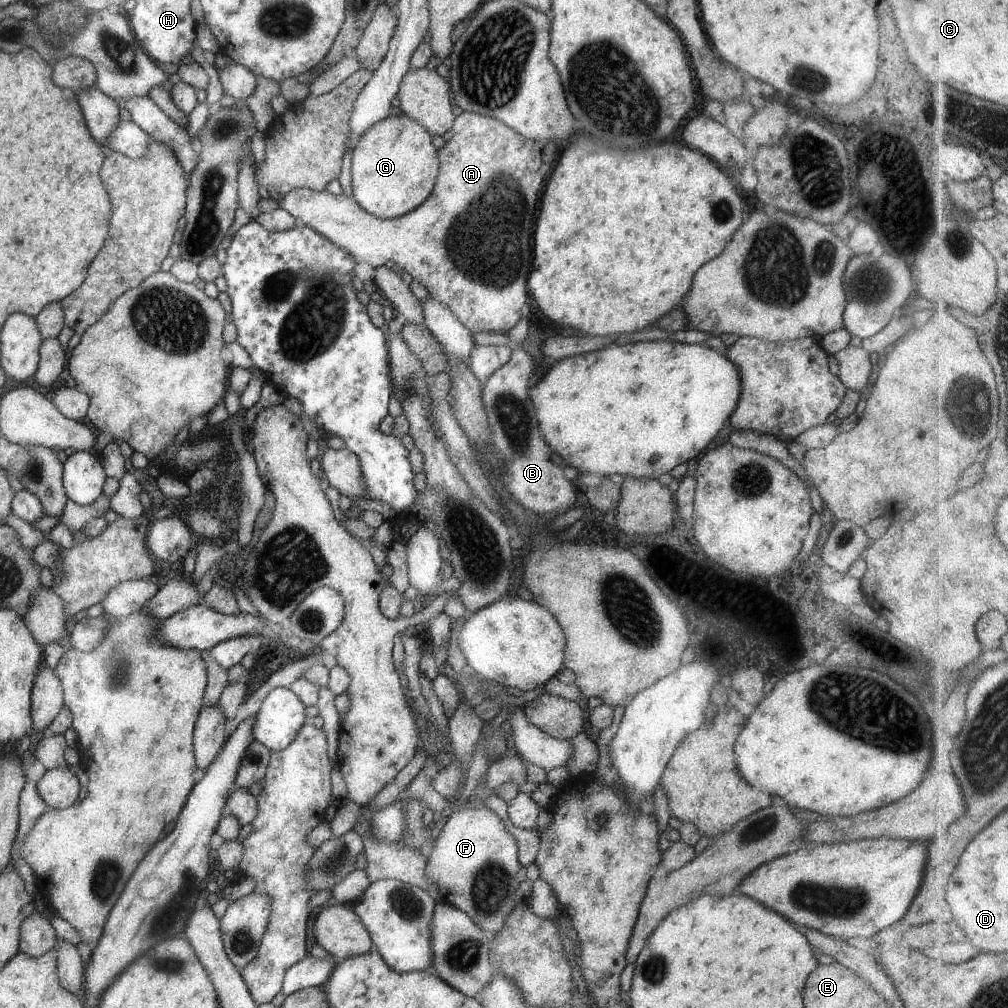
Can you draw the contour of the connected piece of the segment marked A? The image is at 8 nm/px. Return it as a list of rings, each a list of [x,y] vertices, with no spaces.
[[[461,112],[459,116],[454,117],[451,125],[451,138],[445,141],[443,146],[437,151],[439,158],[439,174],[435,177],[435,184],[429,193],[429,196],[423,200],[419,206],[416,206],[408,213],[402,214],[397,218],[382,219],[373,214],[365,212],[361,206],[357,206],[357,202],[346,195],[332,195],[326,190],[314,191],[307,188],[295,188],[287,194],[276,196],[279,208],[285,210],[296,218],[298,223],[301,223],[314,231],[317,231],[322,236],[325,236],[329,242],[333,242],[339,248],[343,248],[351,254],[355,263],[365,262],[375,268],[384,265],[385,262],[394,262],[397,268],[407,272],[409,276],[417,284],[424,286],[431,299],[440,302],[443,306],[449,308],[449,312],[469,330],[471,333],[479,332],[503,332],[506,333],[516,322],[521,318],[521,306],[527,302],[528,289],[526,286],[527,277],[531,270],[532,262],[532,242],[533,224],[535,224],[535,210],[537,210],[537,202],[540,202],[542,187],[545,183],[546,176],[541,172],[541,151],[542,141],[527,140],[527,138],[517,134],[513,128],[509,128],[503,122],[486,117],[480,114]]]

